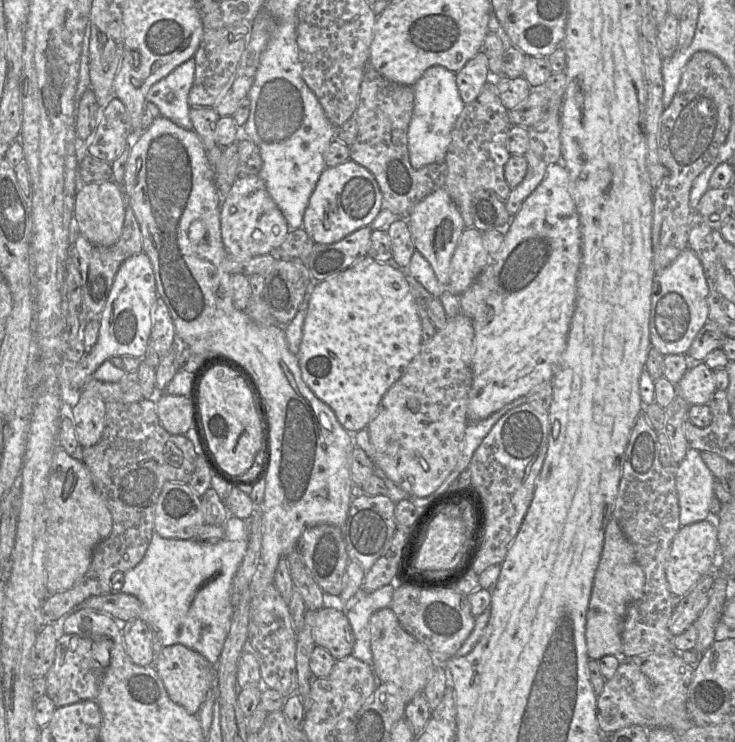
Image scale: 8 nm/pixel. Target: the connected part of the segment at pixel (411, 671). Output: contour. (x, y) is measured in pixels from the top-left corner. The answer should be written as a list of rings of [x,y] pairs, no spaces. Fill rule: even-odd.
[[[384,608],[373,613],[370,617],[369,628],[371,651],[376,674],[382,683],[395,685],[402,692],[403,700],[409,703],[416,695],[423,693],[433,670],[438,665],[435,657],[424,644],[403,629],[391,608]]]

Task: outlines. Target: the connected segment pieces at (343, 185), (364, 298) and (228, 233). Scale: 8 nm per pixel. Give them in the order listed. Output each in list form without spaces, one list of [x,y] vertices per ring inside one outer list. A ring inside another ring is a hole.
[[[352,159],[326,167],[310,197],[303,229],[315,243],[332,244],[356,230],[370,226],[384,208],[383,195],[373,174]]]
[[[365,256],[348,269],[312,284],[297,358],[304,383],[333,410],[346,431],[357,433],[368,429],[383,396],[402,376],[418,354],[421,344],[421,319],[407,282],[407,270]]]
[[[259,175],[238,177],[223,198],[220,208],[221,236],[230,258],[250,260],[279,249],[290,228]]]

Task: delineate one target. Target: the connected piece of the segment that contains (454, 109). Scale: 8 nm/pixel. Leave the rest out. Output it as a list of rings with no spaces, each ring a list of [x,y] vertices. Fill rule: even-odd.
[[[444,66],[429,67],[414,85],[414,109],[408,129],[408,149],[414,169],[445,160],[455,123],[465,107],[461,99],[456,73]]]

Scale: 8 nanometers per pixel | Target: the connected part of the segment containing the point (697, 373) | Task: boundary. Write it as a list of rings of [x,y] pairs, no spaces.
[[[704,362],[693,363],[676,385],[676,395],[690,405],[706,404],[716,391],[714,371]]]

